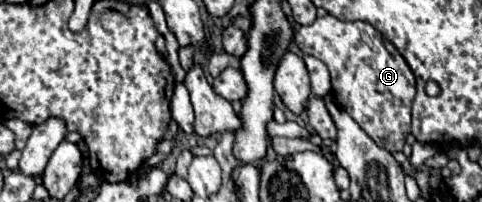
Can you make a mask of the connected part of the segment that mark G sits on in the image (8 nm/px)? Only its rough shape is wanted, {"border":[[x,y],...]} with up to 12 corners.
{"border":[[367,22],[295,30],[333,96],[385,150],[411,134],[415,76]]}

